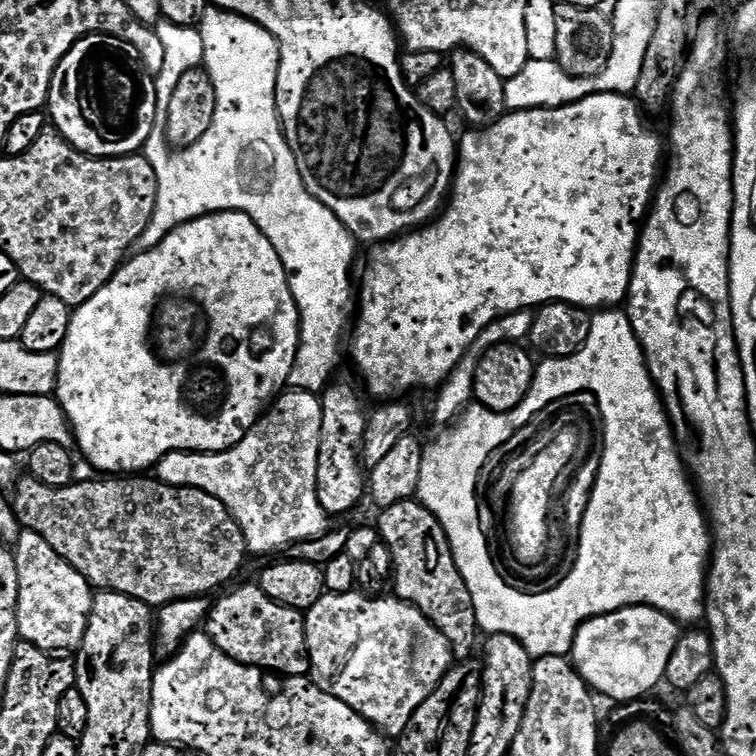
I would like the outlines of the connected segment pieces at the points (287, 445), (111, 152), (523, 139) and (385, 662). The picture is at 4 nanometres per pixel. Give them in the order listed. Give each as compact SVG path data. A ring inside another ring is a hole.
M285 391L283 394L277 395L271 407L257 419L256 425L244 435L242 442L238 442L233 448L228 448L224 452L171 452L170 454L166 454L166 458L162 458L154 469L155 479L166 482L170 486L197 488L198 490L206 490L206 494L214 494L214 498L218 498L222 502L222 506L226 506L226 510L230 510L230 514L238 522L240 529L244 531L249 553L255 554L257 552L260 556L268 556L271 552L282 551L280 553L283 553L285 550L291 548L293 544L318 539L328 532L330 528L330 524L328 524L330 523L330 517L328 513L322 510L322 502L318 502L318 490L316 489L318 486L318 450L322 442L323 409L321 397L315 392Z
M84 36L56 67L48 91L47 115L51 127L88 156L111 158L139 153L156 125L156 76L148 71L138 50L117 36Z
M603 92L602 94L594 94L582 98L573 104L563 104L557 108L530 108L527 110L512 110L505 114L498 122L494 122L489 128L478 128L468 130L468 133L458 140L458 159L456 161L456 170L454 173L454 183L450 189L450 199L447 201L446 207L443 209L442 215L433 220L431 224L419 229L413 230L395 240L389 240L381 243L375 249L376 252L368 260L368 273L364 276L364 289L358 292L358 315L354 320L354 332L356 328L356 337L351 337L350 348L352 344L352 360L356 363L358 371L364 375L364 380L368 383L367 391L373 392L376 396L384 396L380 398L400 398L403 392L408 392L411 388L432 388L439 389L440 385L448 379L450 373L456 369L458 362L466 355L468 348L478 338L478 334L482 334L482 330L486 330L486 326L490 326L490 322L494 322L498 318L502 318L511 312L523 312L525 310L536 310L545 304L573 304L579 308L587 308L589 310L612 310L617 306L623 305L628 299L628 291L632 286L632 267L636 264L636 249L640 243L640 233L642 225L650 211L650 205L654 199L654 193L658 187L658 181L662 176L662 164L660 168L660 136L647 124L646 113L639 103L631 95L623 92Z
M360 590L328 592L313 608L307 609L304 625L306 626L310 678L319 688L326 690L326 694L334 694L334 698L346 702L346 706L350 706L358 714L362 714L371 724L381 729L385 736L399 738L403 736L406 726L410 726L410 718L414 718L414 710L418 710L418 706L422 706L422 702L426 702L426 698L430 698L430 694L440 685L444 675L454 666L454 649L451 642L446 638L446 634L438 631L426 618L426 614L422 614L422 610L418 610L413 604L408 604L399 598L380 599L375 595L367 595Z

